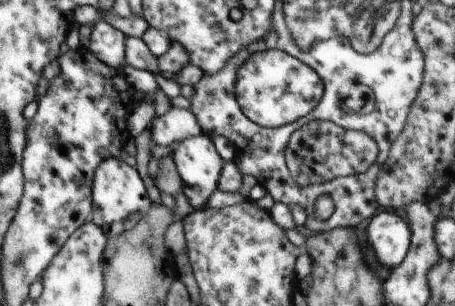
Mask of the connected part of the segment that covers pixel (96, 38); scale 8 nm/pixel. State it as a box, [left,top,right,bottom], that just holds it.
[88,21,126,71]

